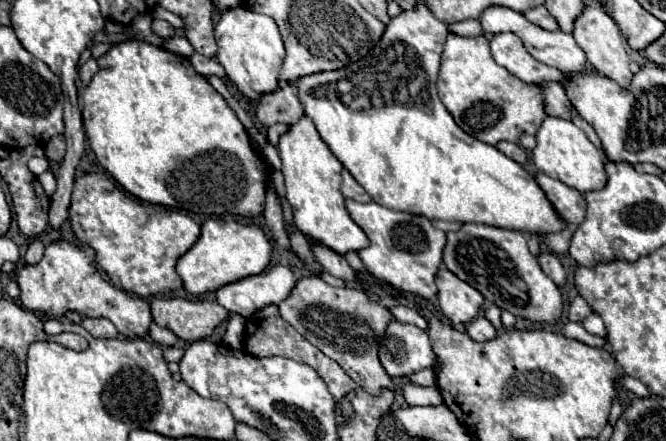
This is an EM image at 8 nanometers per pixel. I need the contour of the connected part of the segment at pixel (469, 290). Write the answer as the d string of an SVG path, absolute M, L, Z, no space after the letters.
M440 268L436 274L436 286L438 286L438 298L440 298L440 308L444 316L454 324L462 326L472 322L484 298L478 290L456 278L448 268Z

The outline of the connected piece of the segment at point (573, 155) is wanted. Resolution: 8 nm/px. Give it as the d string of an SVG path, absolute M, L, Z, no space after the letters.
M548 116L548 118L544 118L540 130L536 132L536 140L538 140L538 144L532 150L532 160L540 172L580 190L582 194L604 188L604 184L606 184L604 160L606 158L594 148L594 144L586 138L586 134L578 126L574 126L568 120Z

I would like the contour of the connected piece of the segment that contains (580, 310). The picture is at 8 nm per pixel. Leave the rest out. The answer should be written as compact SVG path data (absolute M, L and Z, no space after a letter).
M578 296L578 298L570 304L570 308L568 308L568 318L570 318L572 322L582 322L590 312L592 312L592 310L588 308L586 300L584 300L582 296Z

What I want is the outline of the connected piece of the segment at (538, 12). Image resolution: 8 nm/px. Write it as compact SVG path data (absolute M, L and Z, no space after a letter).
M544 6L528 10L528 12L524 12L524 16L526 16L526 20L530 20L532 24L536 24L536 26L540 26L544 30L558 30L556 20L548 14L548 10Z

